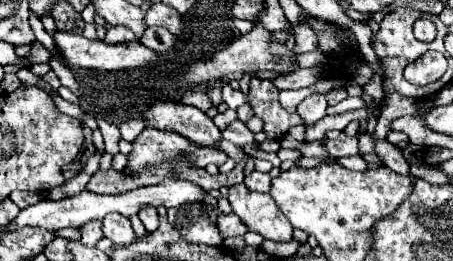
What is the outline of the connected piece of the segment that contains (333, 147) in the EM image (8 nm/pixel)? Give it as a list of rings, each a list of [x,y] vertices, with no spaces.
[[[344,131],[338,139],[334,141],[325,139],[323,141],[324,149],[332,157],[346,157],[346,155],[356,155],[358,153],[358,137],[348,137]]]

